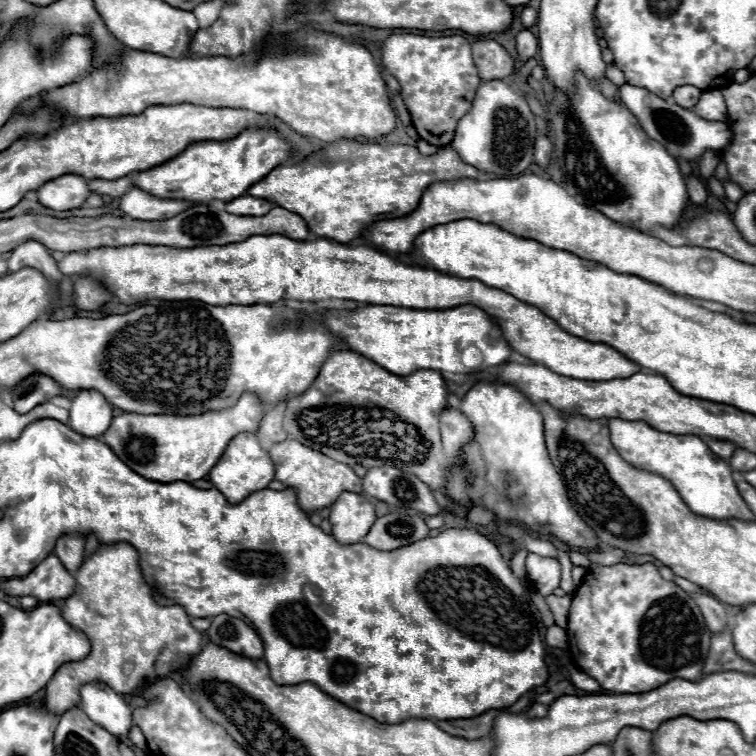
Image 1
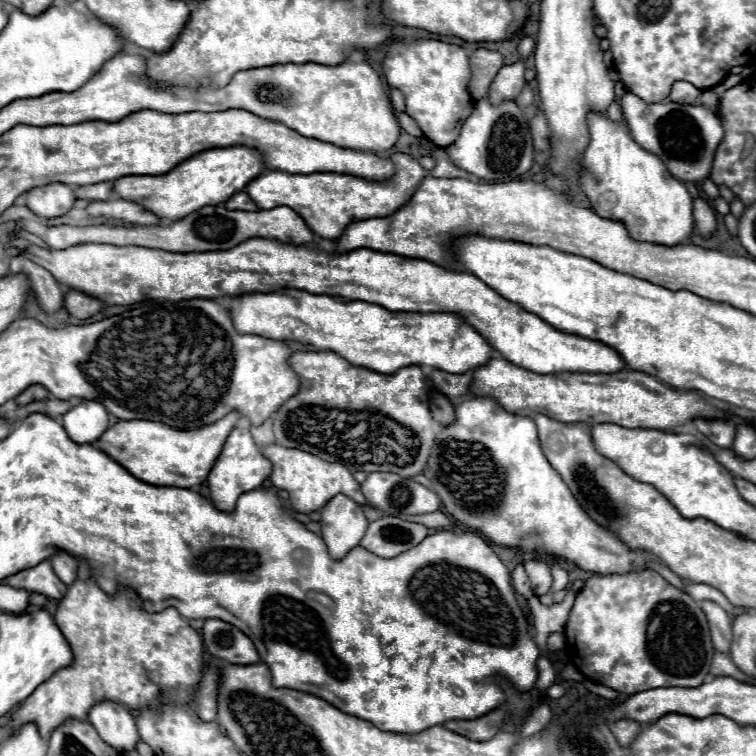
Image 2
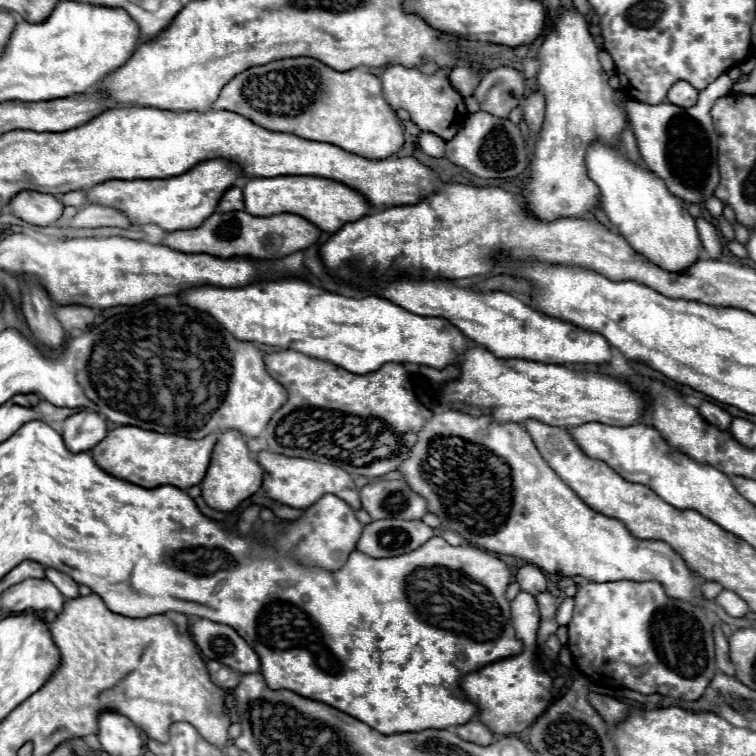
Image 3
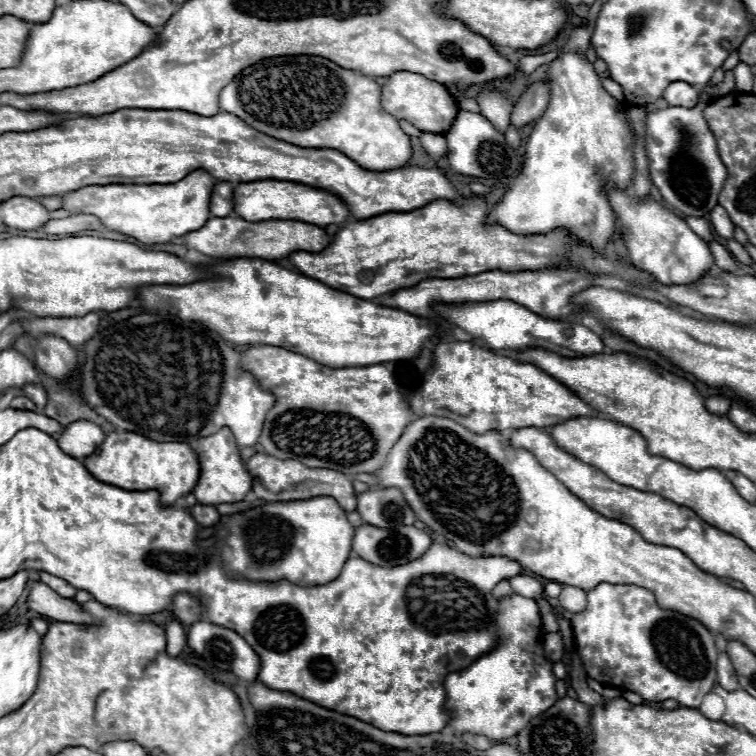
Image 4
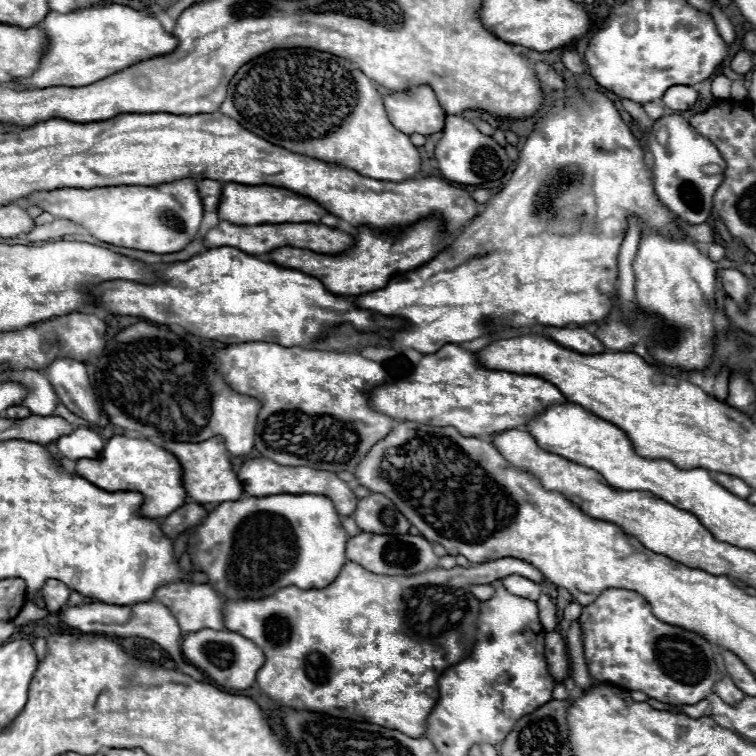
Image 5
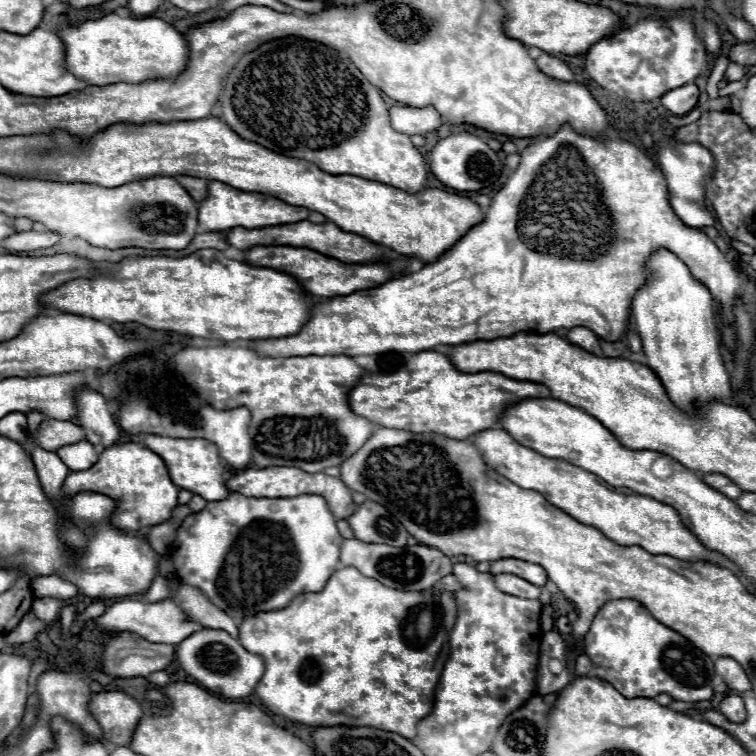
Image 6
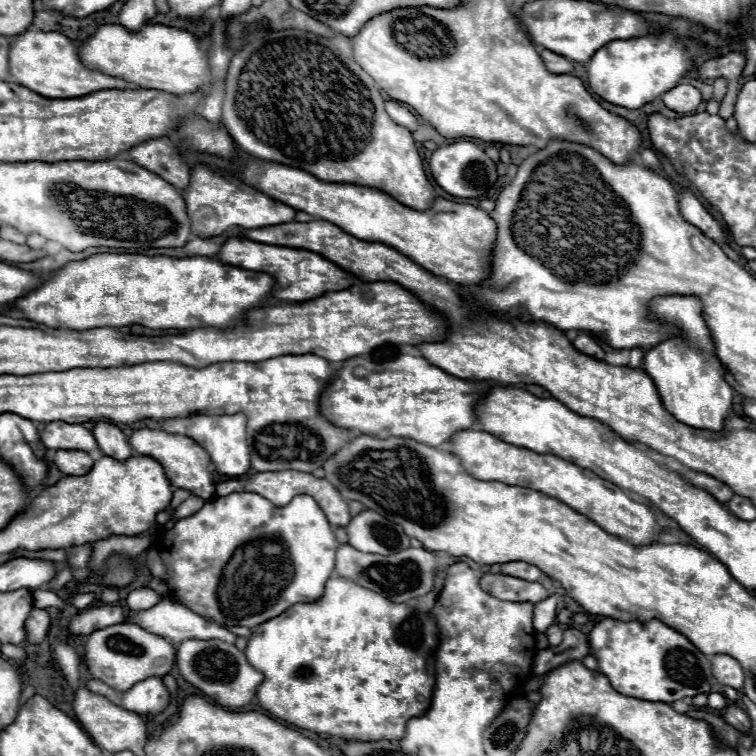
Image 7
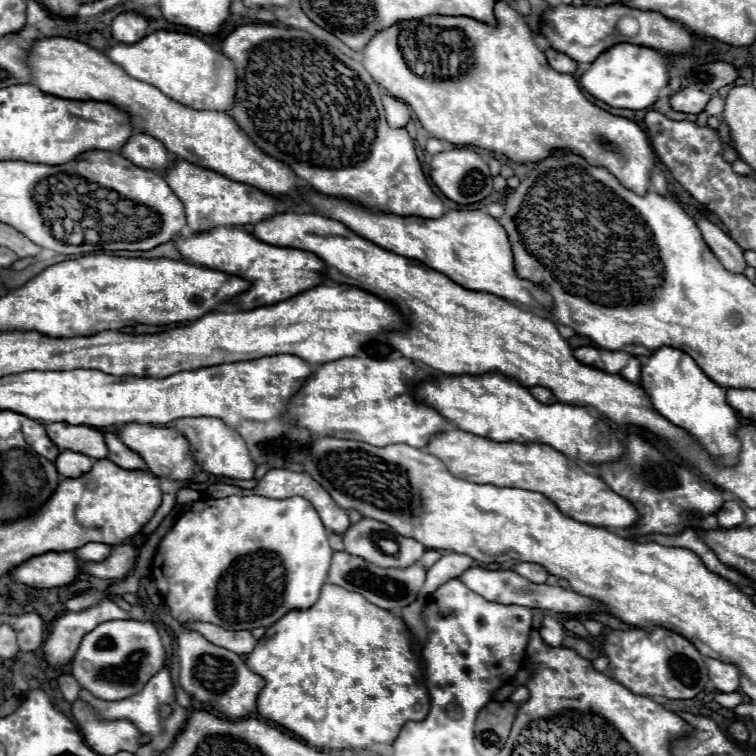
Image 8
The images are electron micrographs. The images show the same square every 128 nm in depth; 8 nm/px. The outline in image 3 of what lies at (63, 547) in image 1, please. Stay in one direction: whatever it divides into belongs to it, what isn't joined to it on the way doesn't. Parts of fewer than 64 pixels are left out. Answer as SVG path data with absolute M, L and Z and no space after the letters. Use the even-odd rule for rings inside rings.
M54 568L46 570L46 578L66 596L66 598L76 598L78 596L78 584L64 572L58 572Z

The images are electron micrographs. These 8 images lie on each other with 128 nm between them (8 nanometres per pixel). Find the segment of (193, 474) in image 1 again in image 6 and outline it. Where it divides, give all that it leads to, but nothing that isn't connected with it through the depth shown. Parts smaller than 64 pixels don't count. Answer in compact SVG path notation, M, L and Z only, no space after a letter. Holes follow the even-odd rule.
M112 444L106 448L98 462L88 470L74 470L64 480L62 492L76 494L82 490L100 492L118 502L118 508L112 516L112 524L122 530L142 530L156 524L162 524L170 518L172 510L178 506L180 488L172 482L164 460L142 444Z

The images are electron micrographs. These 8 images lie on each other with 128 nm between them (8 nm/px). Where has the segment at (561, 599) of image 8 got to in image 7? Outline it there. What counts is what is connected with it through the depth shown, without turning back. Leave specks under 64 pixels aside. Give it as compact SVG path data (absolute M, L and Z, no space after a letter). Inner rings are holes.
M484 574L480 578L480 584L488 594L492 594L500 600L536 604L536 602L548 598L548 594L540 582L528 582L528 580L506 576L506 574Z

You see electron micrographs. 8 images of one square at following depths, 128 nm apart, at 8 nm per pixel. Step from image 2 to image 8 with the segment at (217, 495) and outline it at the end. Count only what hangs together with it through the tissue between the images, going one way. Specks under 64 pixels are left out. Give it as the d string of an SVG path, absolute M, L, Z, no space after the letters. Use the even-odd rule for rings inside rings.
M124 424L118 428L120 428L118 430L120 440L146 460L146 466L152 474L160 478L170 478L170 480L192 480L196 472L194 452L182 434L178 434L172 428L156 428L148 424Z

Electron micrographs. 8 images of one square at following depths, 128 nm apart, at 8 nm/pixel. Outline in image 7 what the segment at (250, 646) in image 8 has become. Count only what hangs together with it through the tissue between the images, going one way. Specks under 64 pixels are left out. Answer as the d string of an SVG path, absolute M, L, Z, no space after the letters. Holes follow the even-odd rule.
M164 596L154 608L148 608L148 610L128 610L126 612L126 622L132 622L132 624L138 624L142 628L146 628L148 632L154 632L156 636L162 636L164 640L172 642L172 644L180 644L184 640L190 640L190 638L198 638L198 640L210 640L210 638L218 638L218 640L224 640L228 644L234 644L236 640L236 634L228 632L226 628L214 624L214 622L208 622L204 620L202 616L198 616L196 612L190 612L190 608L186 608L184 604L176 602L174 596Z

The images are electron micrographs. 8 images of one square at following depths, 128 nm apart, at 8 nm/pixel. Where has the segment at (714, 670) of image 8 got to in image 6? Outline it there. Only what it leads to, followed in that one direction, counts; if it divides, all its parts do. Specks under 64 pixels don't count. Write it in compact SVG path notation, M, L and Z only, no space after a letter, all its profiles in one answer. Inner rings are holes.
M720 656L720 658L716 658L714 666L716 666L716 672L724 678L724 682L728 684L730 690L736 690L736 692L750 692L752 690L750 678L746 676L742 666L734 658Z

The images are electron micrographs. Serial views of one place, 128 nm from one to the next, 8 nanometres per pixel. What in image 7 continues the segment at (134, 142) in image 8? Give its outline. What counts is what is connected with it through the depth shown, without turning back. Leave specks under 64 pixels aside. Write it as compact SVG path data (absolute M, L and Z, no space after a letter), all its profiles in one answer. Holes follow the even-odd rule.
M170 138L146 140L130 150L130 158L180 190L190 186L190 166L178 156Z

